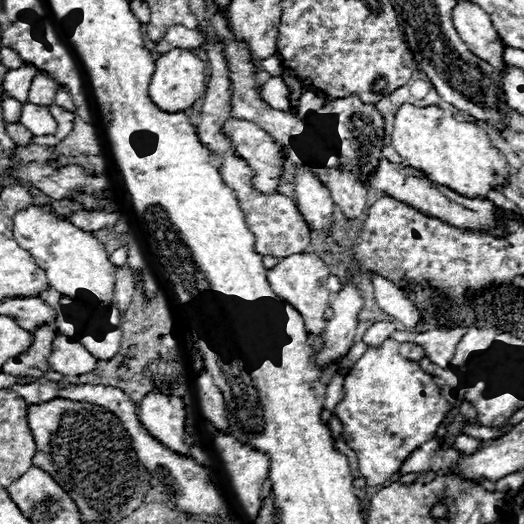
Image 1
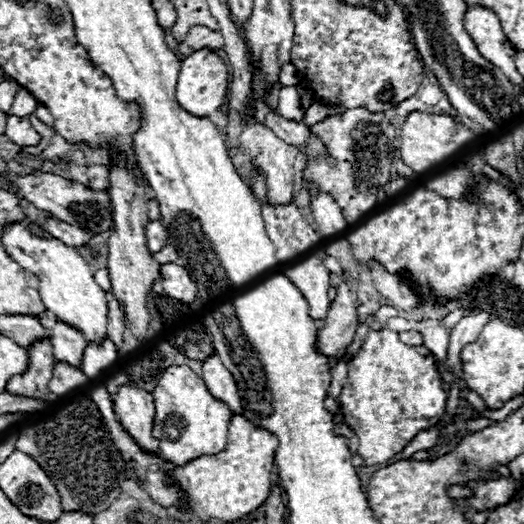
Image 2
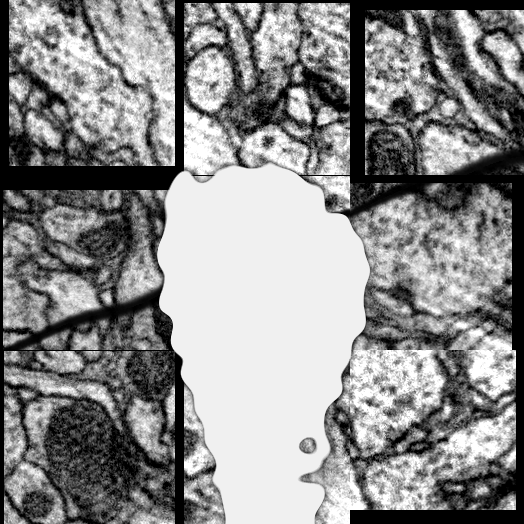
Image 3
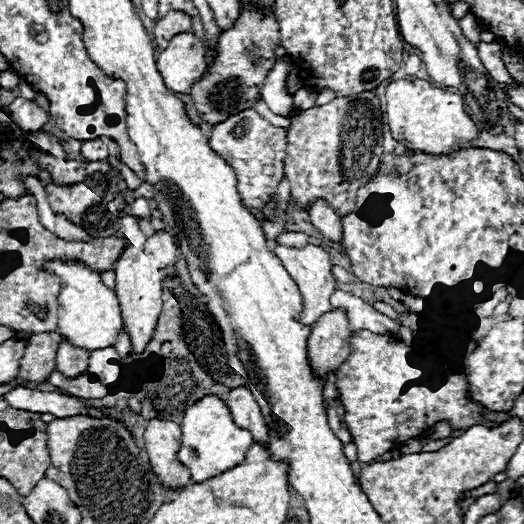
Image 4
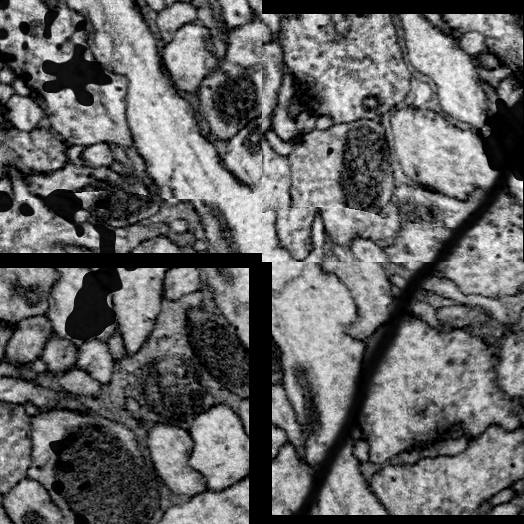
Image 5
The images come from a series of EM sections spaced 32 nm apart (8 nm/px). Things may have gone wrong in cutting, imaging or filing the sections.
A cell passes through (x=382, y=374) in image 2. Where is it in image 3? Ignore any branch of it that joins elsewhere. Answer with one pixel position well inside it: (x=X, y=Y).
(x=387, y=382)

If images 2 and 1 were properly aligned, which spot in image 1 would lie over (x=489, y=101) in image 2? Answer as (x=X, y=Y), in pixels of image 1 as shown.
(x=478, y=93)

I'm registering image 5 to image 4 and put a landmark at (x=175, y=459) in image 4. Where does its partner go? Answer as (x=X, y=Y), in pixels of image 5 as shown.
(x=186, y=464)

